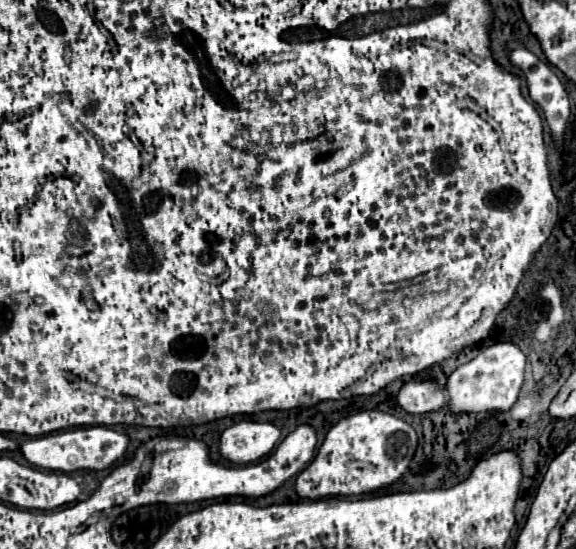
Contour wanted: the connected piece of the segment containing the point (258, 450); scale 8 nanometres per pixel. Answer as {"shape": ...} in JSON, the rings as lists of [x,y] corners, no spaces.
{"shape":[[[240,421],[222,433],[220,451],[228,461],[244,465],[268,455],[278,439],[280,429],[272,423]]]}

